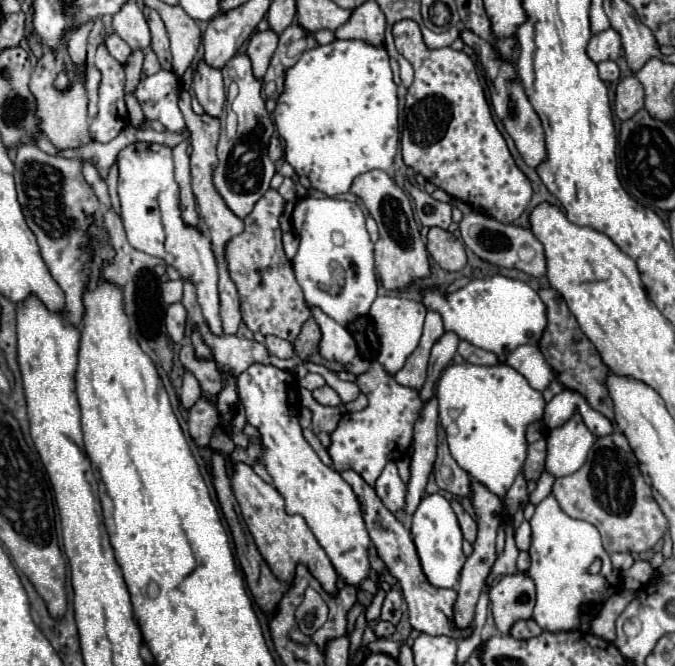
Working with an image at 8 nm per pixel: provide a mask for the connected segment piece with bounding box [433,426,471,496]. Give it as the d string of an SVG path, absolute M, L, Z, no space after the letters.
M439 426L439 446L437 446L437 460L433 466L433 474L437 480L437 486L441 490L447 490L455 496L469 496L471 494L471 478L469 474L453 460L447 440L445 440L445 430Z

